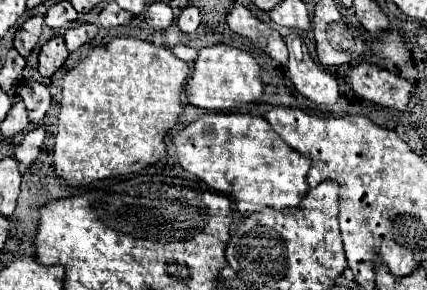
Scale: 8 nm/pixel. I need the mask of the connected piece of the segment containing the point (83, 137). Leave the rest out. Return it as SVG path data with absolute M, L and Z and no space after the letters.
M115 38L107 46L91 48L89 56L81 60L63 78L61 110L57 120L57 136L53 150L55 174L67 182L67 186L89 186L95 180L115 178L131 172L139 172L145 166L157 164L165 152L165 136L177 124L183 110L181 96L189 76L189 66L175 58L165 46L153 46L139 38Z

